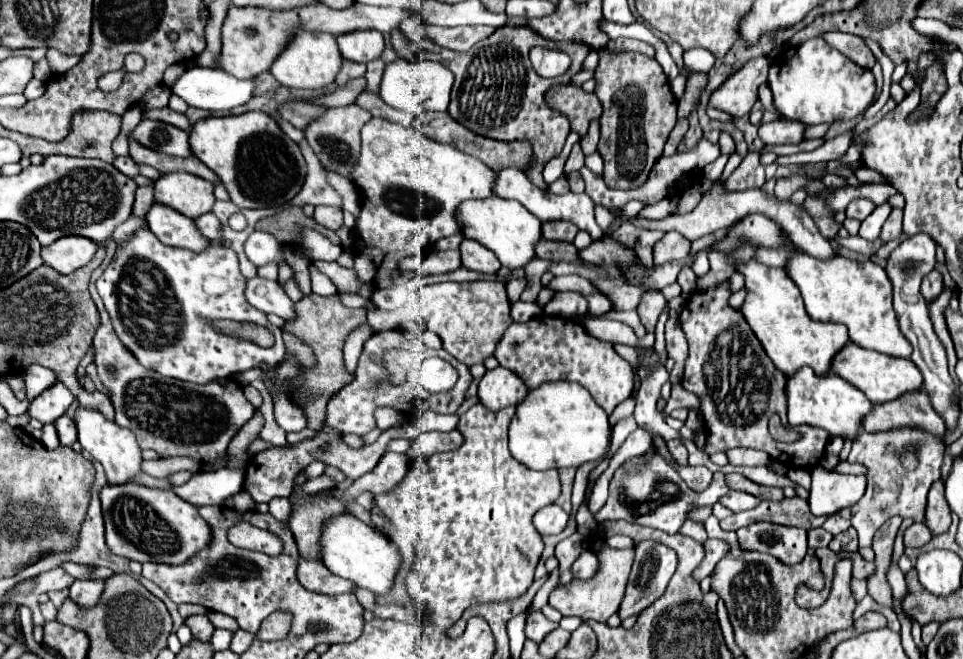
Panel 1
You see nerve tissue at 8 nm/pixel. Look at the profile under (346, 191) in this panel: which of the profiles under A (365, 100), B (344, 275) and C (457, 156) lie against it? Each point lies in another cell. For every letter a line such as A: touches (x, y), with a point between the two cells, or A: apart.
A: apart
B: apart
C: touches (358, 193)

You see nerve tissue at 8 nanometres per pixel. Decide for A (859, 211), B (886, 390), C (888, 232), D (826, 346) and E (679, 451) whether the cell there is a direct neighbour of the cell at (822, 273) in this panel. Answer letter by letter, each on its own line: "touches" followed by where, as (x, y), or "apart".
A: apart
B: touches (877, 351)
C: apart
D: touches (807, 311)
E: apart

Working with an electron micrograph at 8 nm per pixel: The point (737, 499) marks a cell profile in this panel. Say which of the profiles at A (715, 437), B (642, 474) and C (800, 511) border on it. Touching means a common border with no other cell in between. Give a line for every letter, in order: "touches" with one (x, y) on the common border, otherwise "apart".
A: apart
B: touches (724, 494)
C: touches (748, 509)

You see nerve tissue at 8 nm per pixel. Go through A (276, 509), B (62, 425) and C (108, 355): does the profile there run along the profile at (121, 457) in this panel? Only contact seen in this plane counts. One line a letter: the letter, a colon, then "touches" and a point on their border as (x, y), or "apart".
A: apart
B: touches (76, 428)
C: touches (131, 432)

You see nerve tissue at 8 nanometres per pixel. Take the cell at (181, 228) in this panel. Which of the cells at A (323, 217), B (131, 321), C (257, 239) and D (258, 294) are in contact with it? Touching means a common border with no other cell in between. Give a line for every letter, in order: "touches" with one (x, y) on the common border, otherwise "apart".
A: apart
B: touches (176, 246)
C: apart
D: apart

